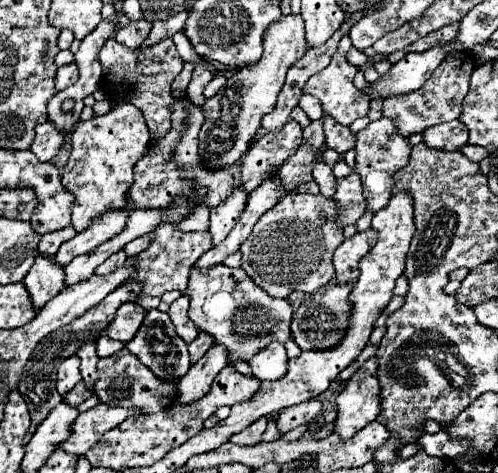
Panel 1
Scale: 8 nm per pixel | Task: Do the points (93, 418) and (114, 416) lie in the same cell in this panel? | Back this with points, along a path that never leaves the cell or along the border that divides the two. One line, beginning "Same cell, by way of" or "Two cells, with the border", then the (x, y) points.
Same cell, by way of (103, 416)

